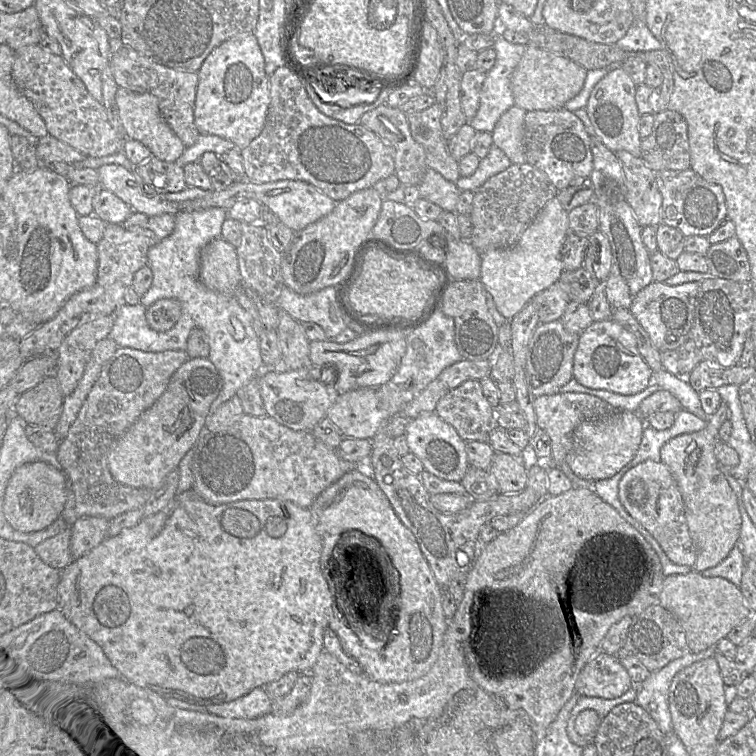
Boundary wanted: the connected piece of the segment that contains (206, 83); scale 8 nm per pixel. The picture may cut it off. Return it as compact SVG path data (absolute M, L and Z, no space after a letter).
M241 34L222 42L204 60L198 76L194 115L200 134L220 136L243 150L262 132L270 103L270 76L265 72L265 60L255 34Z

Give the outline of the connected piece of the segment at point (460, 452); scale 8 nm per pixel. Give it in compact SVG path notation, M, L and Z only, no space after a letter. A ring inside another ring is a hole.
M435 412L421 413L417 418L410 419L404 435L410 452L421 460L426 471L443 480L461 482L469 468L469 462L465 441L452 425Z

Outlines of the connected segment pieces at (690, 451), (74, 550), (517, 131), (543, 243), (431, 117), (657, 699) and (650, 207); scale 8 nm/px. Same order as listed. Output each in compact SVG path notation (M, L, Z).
M722 402L703 430L679 435L665 443L660 451L661 462L675 477L682 494L689 533L697 552L693 566L697 572L717 566L739 542L742 519L737 497L715 455L716 444L720 441L719 429L729 419L728 406Z
M80 517L70 526L70 551L73 560L82 557L108 537L110 520L103 517Z
M512 106L505 111L492 131L493 144L501 149L512 164L526 163L524 152L524 117L526 111Z
M555 196L537 214L516 245L480 254L479 280L492 295L498 311L507 320L512 320L536 294L559 281L564 271L562 247L568 232L568 212Z
M435 102L422 111L407 112L412 137L423 146L428 168L433 168L445 179L456 183L460 178L459 161L448 150L448 139L441 126L441 108Z
M716 645L700 653L688 653L675 659L663 668L652 672L647 679L636 686L635 703L642 707L657 723L664 734L673 733L671 713L669 710L669 690L673 678L682 669L695 662L713 657Z
M620 150L615 152L621 162L626 185L626 202L641 227L658 226L662 195L658 189L655 171L649 168L641 156Z

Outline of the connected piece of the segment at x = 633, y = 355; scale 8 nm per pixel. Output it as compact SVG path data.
M613 319L592 322L579 335L573 377L581 385L622 395L634 395L653 383L653 371L640 355L635 336Z

